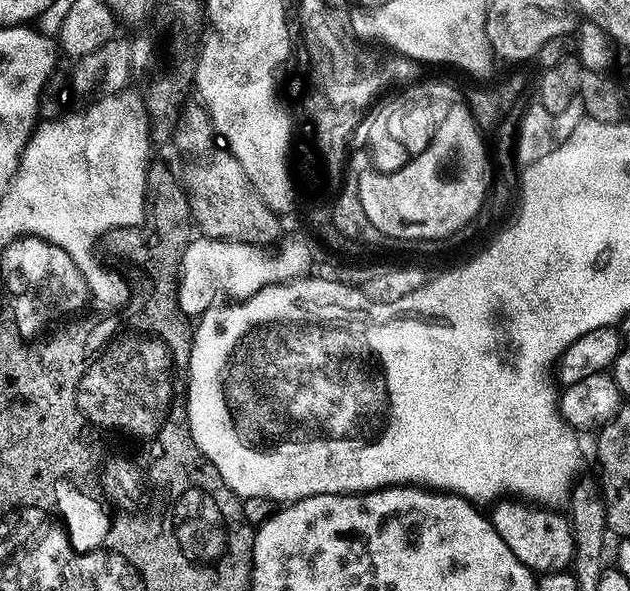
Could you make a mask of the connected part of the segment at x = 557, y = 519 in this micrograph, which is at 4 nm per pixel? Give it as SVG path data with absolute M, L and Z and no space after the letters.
M517 497L502 498L492 509L489 513L491 524L505 545L513 551L513 555L533 573L547 574L564 570L572 564L575 542L572 541L570 522L564 514L561 516L553 512L556 510L541 505L528 505Z

